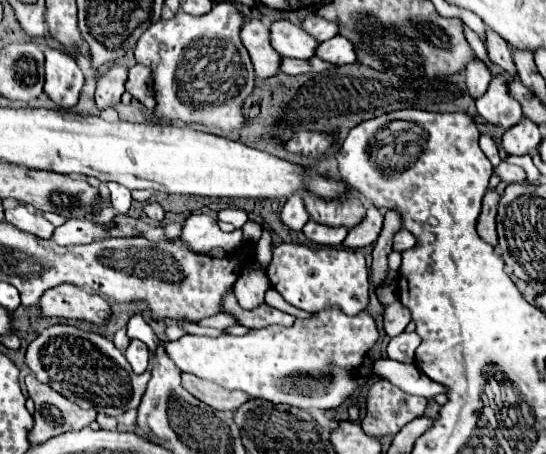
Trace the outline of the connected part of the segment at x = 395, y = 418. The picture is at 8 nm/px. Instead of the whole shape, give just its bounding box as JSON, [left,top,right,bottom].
[360,381,428,437]

